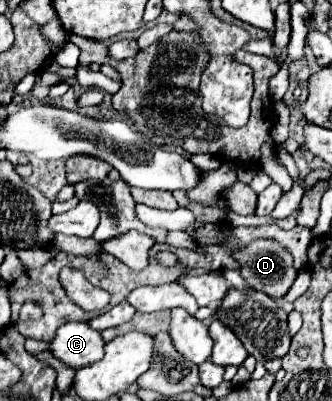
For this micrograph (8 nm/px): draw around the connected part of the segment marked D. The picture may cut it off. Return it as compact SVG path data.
M260 238L250 242L250 246L244 250L234 250L232 256L236 262L240 262L240 274L244 282L252 290L264 292L270 298L286 296L298 276L292 254L272 240Z

